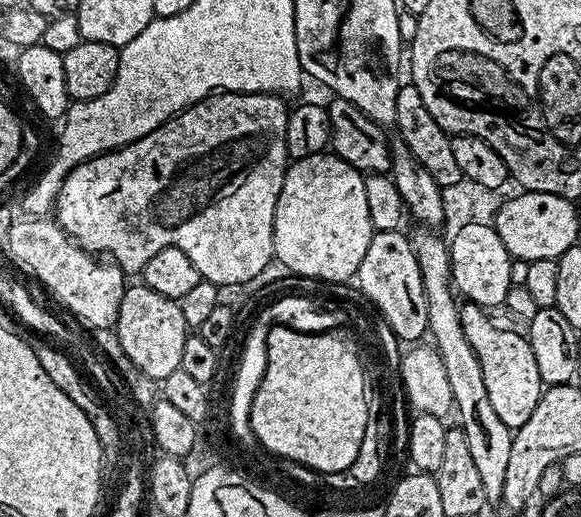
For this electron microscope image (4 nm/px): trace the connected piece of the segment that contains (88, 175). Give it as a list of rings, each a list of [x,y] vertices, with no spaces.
[[[223,91],[207,95],[199,103],[194,103],[186,110],[178,112],[173,119],[160,124],[155,131],[140,137],[136,142],[119,147],[117,151],[105,151],[102,155],[97,155],[76,165],[76,169],[72,169],[68,173],[61,189],[58,190],[58,197],[52,204],[53,218],[78,246],[91,253],[103,251],[106,254],[103,256],[109,257],[126,273],[131,273],[130,271],[141,273],[144,265],[148,265],[148,261],[152,257],[156,257],[156,253],[160,253],[160,249],[179,247],[184,249],[184,253],[188,253],[192,265],[196,265],[196,269],[202,274],[202,277],[212,281],[218,288],[251,280],[264,269],[264,265],[268,265],[270,259],[275,258],[274,214],[288,166],[286,126],[290,111],[282,99],[285,98],[278,93]]]

